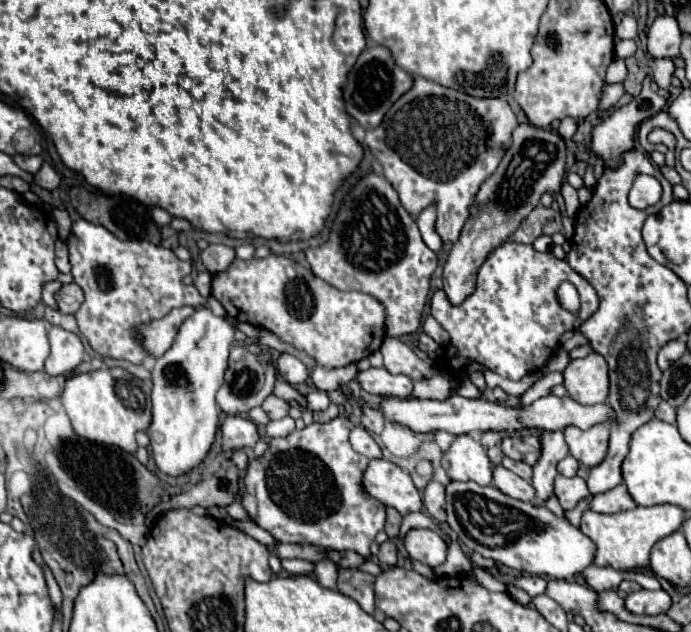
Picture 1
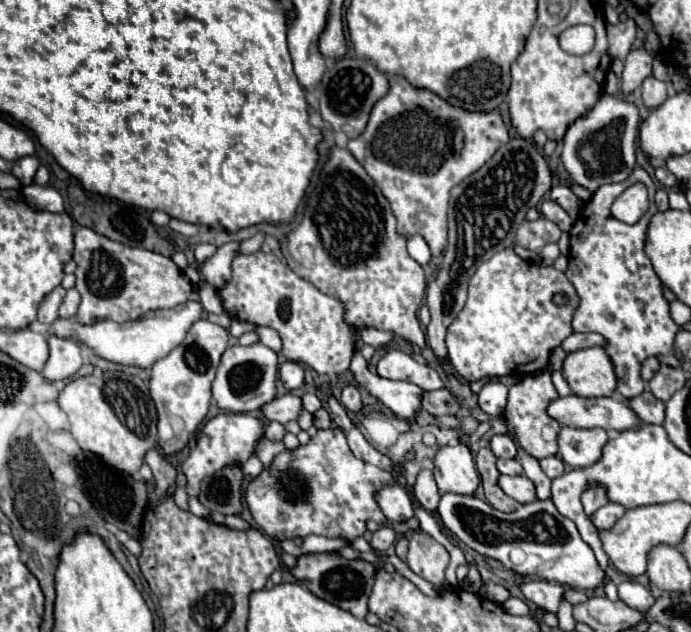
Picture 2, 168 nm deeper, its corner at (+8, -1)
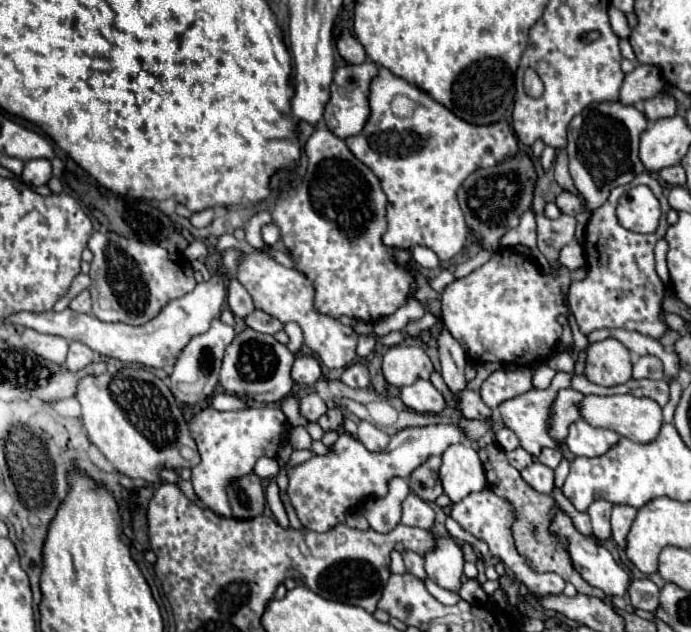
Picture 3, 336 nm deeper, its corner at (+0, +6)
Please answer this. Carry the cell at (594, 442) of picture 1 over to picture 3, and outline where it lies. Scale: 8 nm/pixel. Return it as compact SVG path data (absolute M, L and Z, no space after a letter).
M578 419L570 425L566 445L572 455L584 455L584 457L598 457L604 455L612 445L620 441L620 435L610 429L600 429L588 425L584 419Z

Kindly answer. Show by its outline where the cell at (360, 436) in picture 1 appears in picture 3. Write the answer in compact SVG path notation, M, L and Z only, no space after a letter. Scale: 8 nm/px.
M360 421L358 423L358 435L356 439L368 449L368 451L382 451L388 441L390 441L390 435L386 435L382 429L374 427L372 423L368 421Z

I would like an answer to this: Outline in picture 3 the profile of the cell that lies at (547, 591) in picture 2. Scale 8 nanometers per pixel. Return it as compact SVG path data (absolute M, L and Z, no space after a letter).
M484 489L484 491L478 491L478 493L470 493L468 497L464 497L460 503L452 505L450 509L450 517L464 529L468 531L470 535L474 535L476 539L484 541L490 549L490 553L494 557L498 557L532 593L536 595L558 595L562 593L566 581L556 575L556 573L538 573L534 571L528 561L518 553L516 545L514 545L514 537L512 537L512 523L514 523L514 509L512 509L512 503L496 493L492 493L490 489Z

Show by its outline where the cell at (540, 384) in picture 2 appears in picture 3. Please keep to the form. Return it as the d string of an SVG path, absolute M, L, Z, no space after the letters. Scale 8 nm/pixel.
M560 389L554 405L552 405L552 423L550 423L550 437L564 441L564 437L568 435L568 427L570 423L580 419L580 401L584 399L584 395L580 391L574 389Z

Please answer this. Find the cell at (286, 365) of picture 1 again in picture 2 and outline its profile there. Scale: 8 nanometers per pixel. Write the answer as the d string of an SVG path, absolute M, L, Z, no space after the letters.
M292 360L282 362L278 372L280 372L280 380L282 380L286 390L294 390L294 388L300 388L304 384L304 370L300 364L296 364Z

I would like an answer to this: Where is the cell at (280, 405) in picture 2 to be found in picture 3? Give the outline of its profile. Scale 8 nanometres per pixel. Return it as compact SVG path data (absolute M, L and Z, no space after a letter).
M308 393L308 395L302 397L302 401L300 401L300 411L302 411L302 415L304 415L308 421L318 421L318 419L328 411L328 407L326 407L324 399L322 399L318 393Z

